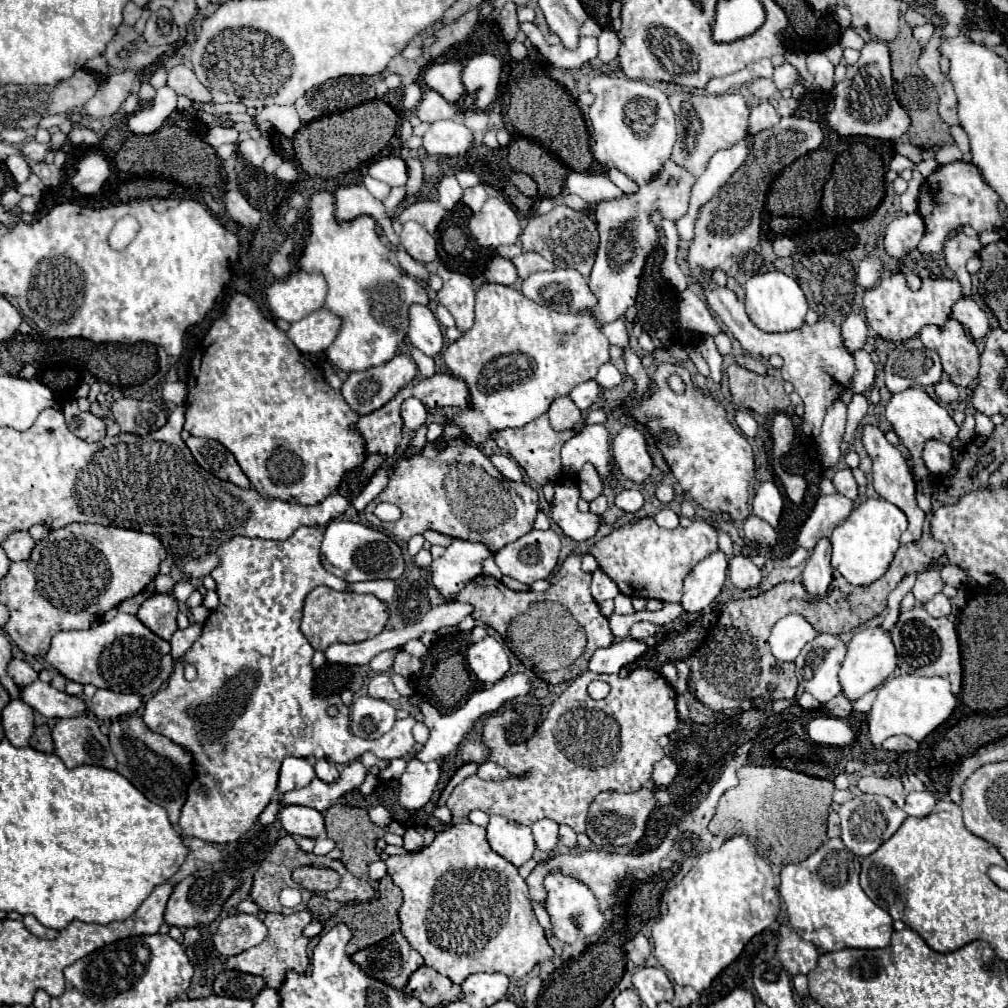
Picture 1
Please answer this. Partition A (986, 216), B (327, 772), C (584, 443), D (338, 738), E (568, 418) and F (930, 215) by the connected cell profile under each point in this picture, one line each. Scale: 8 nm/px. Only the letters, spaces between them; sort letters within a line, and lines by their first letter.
A F
B
C
D
E

